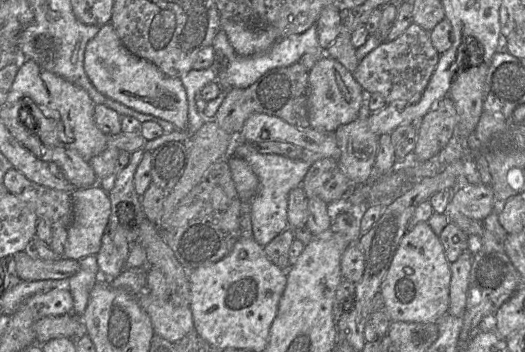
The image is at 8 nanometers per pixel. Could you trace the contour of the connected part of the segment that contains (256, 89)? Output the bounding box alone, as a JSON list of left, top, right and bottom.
[214,62,309,135]

